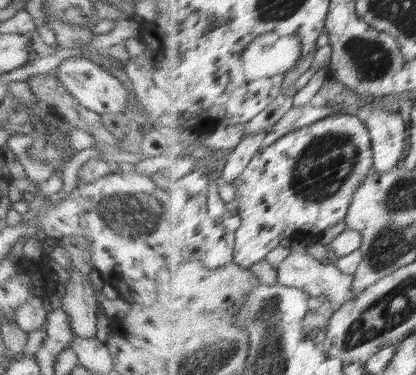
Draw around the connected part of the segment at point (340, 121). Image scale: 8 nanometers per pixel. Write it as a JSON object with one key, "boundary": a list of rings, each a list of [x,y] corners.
{"boundary":[[[349,113],[331,116],[296,130],[271,144],[267,150],[259,151],[243,174],[235,180],[242,225],[237,231],[237,254],[234,261],[250,270],[253,264],[261,262],[279,247],[281,240],[291,239],[295,232],[313,232],[313,238],[319,234],[323,238],[327,229],[347,220],[353,197],[373,169],[375,156],[368,125],[357,115]]]}

